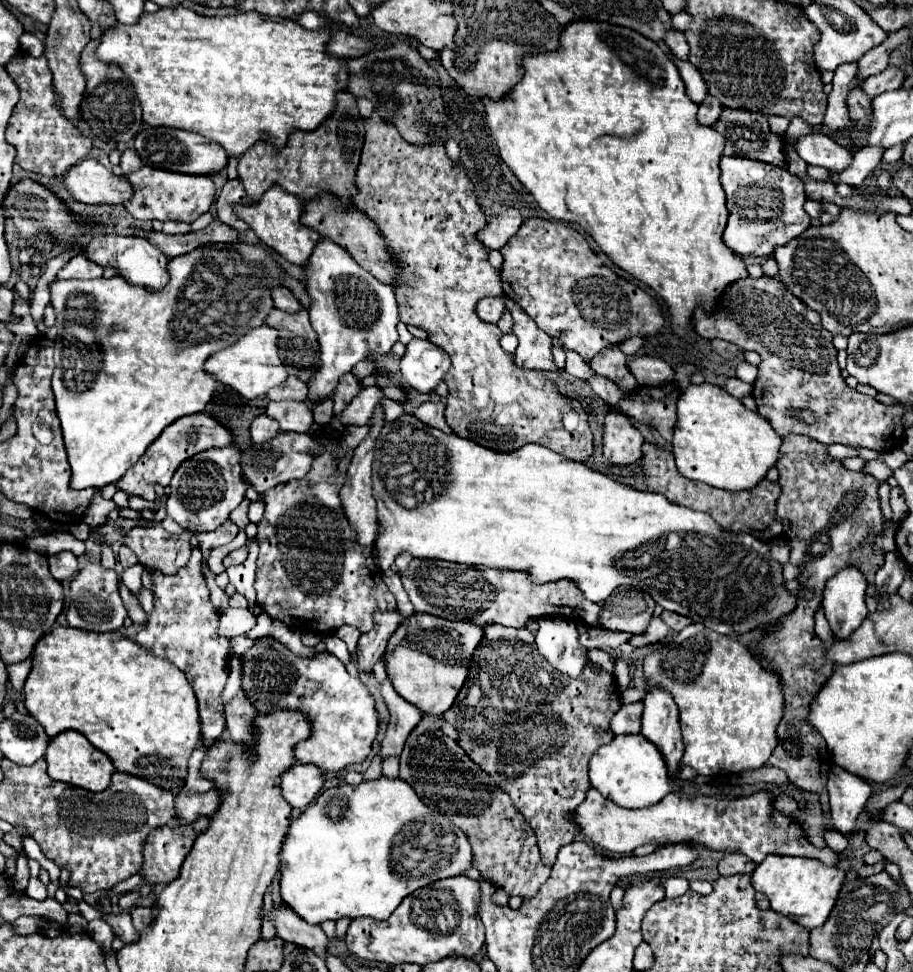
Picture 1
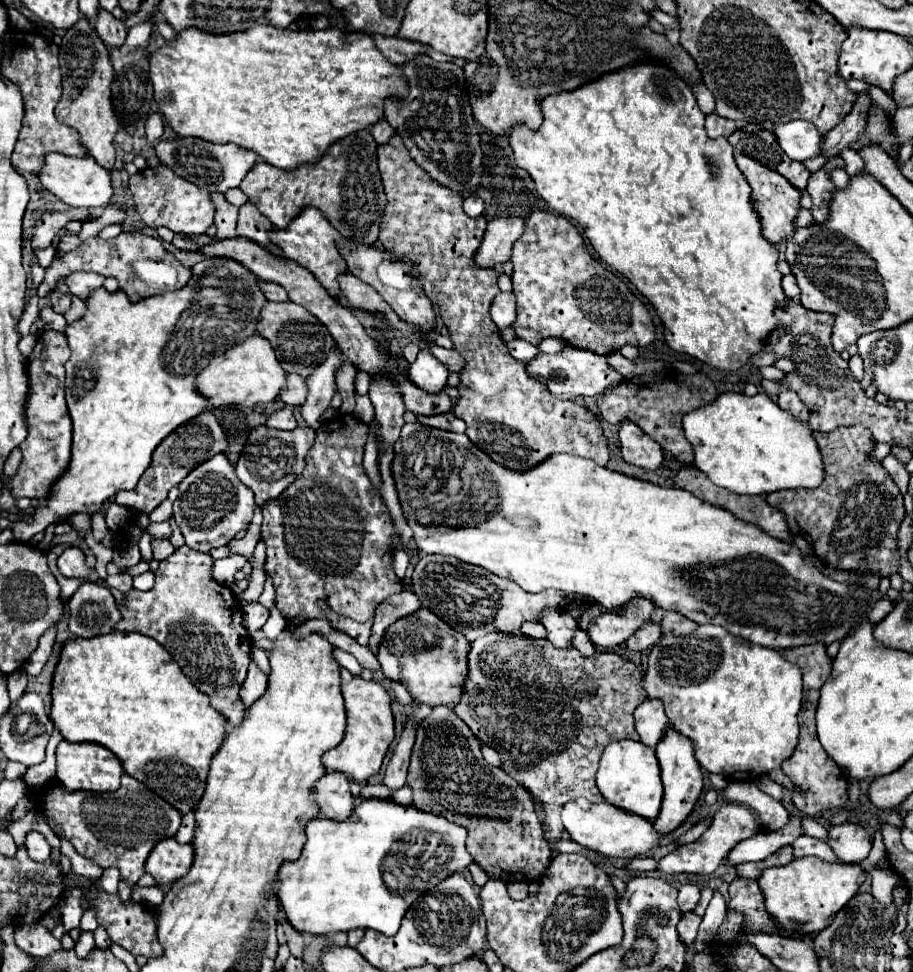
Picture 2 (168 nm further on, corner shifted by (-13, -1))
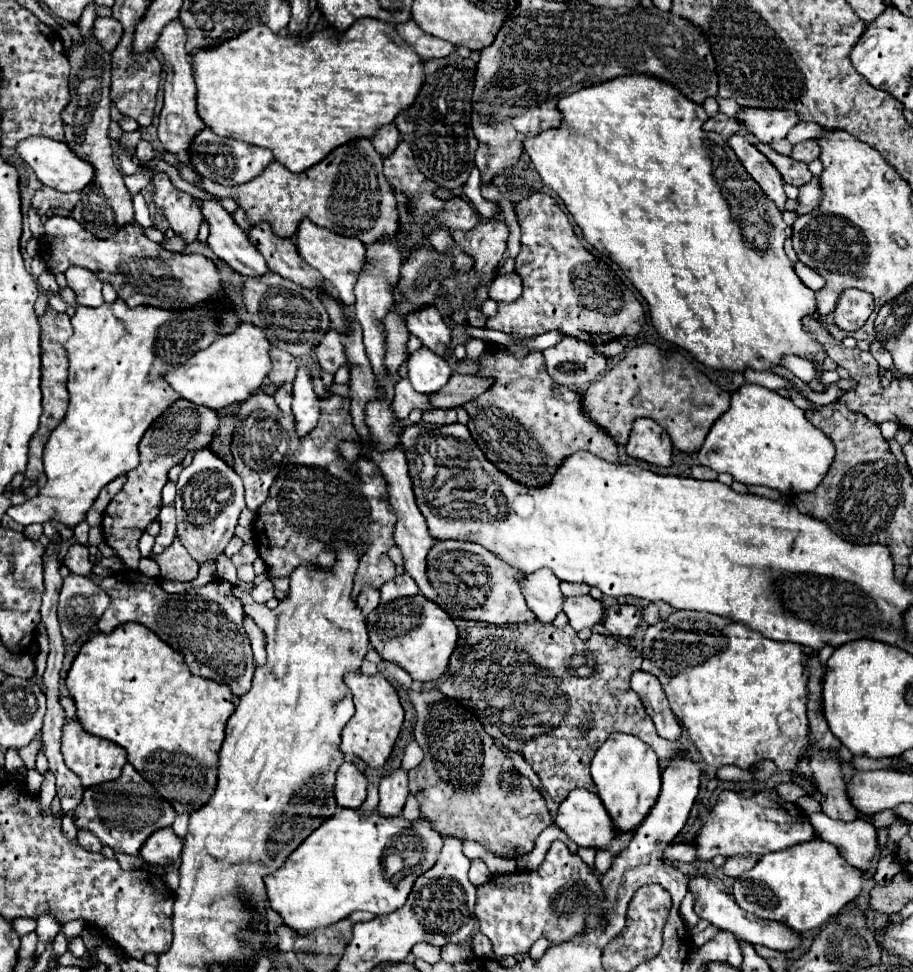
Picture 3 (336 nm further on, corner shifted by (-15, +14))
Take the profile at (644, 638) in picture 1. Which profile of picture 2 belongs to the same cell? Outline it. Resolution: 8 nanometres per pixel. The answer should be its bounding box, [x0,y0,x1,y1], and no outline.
[624,621,662,651]

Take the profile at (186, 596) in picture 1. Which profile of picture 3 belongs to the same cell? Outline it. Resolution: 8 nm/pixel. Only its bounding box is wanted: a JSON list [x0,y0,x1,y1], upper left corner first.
[88,572,254,696]

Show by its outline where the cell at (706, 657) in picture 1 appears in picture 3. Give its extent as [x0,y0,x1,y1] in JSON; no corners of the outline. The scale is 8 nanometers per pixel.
[642,610,808,770]

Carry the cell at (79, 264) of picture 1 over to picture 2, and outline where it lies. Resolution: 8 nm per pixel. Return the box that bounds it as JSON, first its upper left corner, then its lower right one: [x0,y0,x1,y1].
[66,271,104,301]

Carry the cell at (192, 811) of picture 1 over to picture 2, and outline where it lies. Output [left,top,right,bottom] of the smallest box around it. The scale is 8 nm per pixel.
[174,813,194,843]

